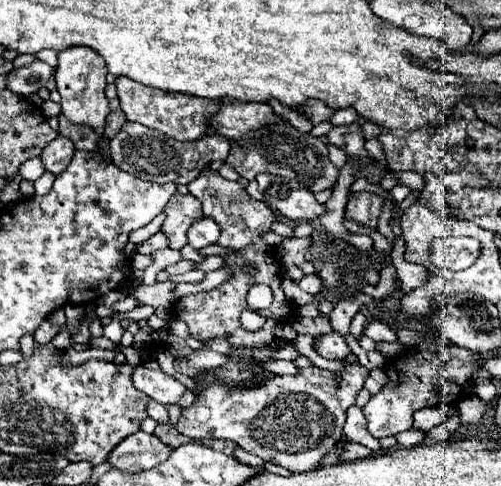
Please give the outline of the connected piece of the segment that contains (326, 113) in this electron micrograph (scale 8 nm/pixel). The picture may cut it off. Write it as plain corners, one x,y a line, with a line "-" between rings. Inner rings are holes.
311,99
311,101
307,101
303,107
299,107
315,125
317,123
321,123
321,121
327,121
335,111
333,109
329,109
325,103
321,103
321,101
315,101
315,99

